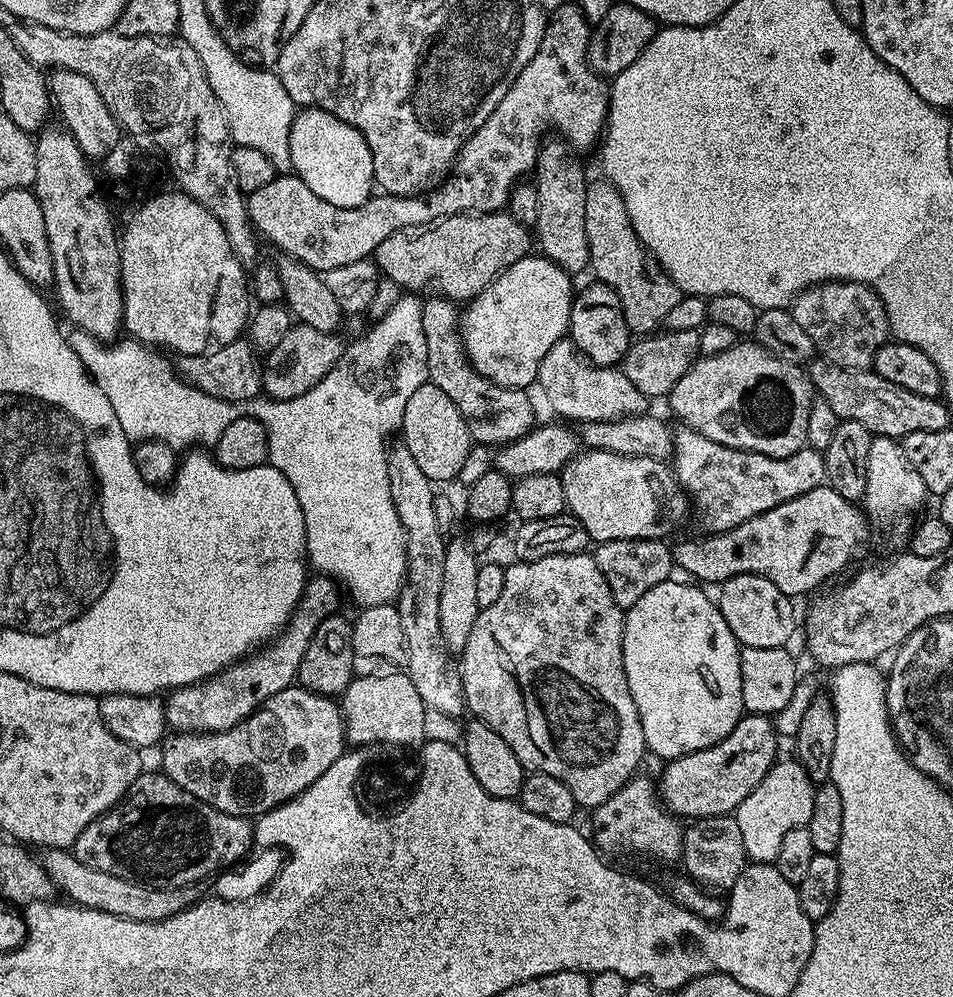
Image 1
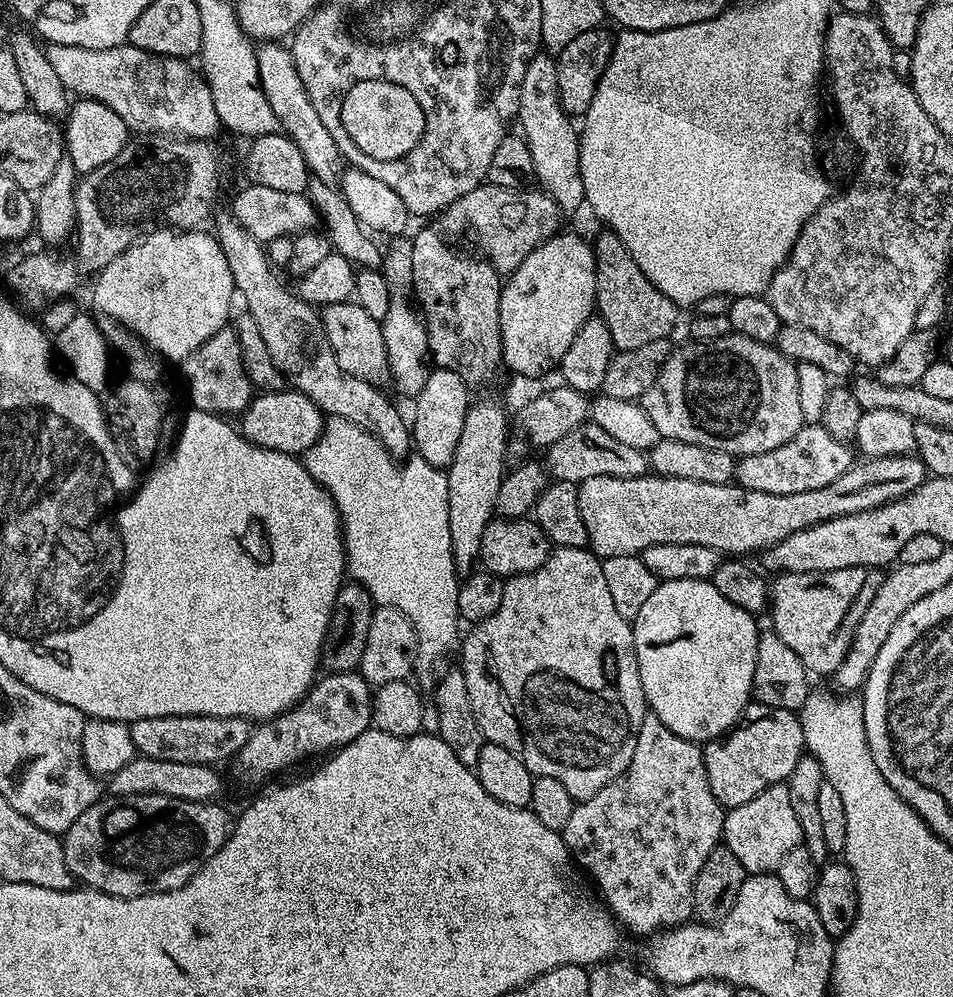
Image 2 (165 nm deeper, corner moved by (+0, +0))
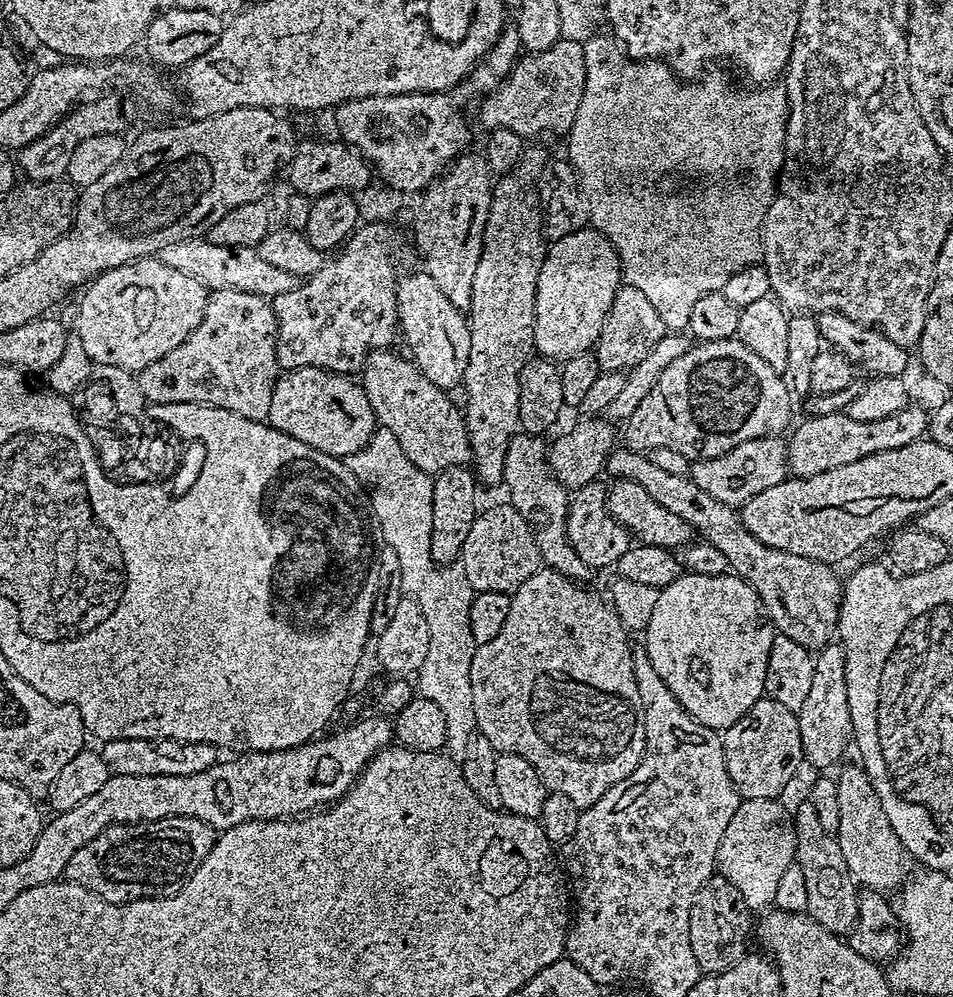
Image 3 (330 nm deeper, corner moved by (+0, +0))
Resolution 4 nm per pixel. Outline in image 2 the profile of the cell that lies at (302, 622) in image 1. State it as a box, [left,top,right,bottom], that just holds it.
[131,716,253,766]

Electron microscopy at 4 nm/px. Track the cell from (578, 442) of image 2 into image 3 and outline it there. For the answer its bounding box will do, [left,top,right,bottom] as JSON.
[606,446,844,654]

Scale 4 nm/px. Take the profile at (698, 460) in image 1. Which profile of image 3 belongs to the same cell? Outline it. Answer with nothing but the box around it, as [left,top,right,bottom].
[787,406,930,478]

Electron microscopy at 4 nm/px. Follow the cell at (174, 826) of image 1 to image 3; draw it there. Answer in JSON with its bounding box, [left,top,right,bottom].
[63,818,217,904]

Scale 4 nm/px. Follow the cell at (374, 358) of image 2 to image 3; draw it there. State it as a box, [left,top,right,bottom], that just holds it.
[362,348,472,474]

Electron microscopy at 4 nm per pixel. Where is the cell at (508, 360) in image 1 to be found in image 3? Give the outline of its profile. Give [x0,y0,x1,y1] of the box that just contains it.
[534,228,621,362]

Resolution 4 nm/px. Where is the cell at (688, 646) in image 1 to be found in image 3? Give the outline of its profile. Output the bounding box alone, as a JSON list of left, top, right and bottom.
[646,574,778,730]

